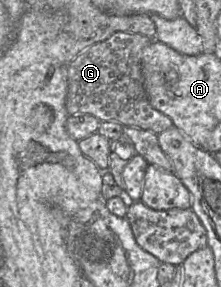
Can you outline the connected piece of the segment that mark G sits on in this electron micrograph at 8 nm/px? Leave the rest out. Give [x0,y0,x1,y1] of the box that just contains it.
[67,32,172,134]

